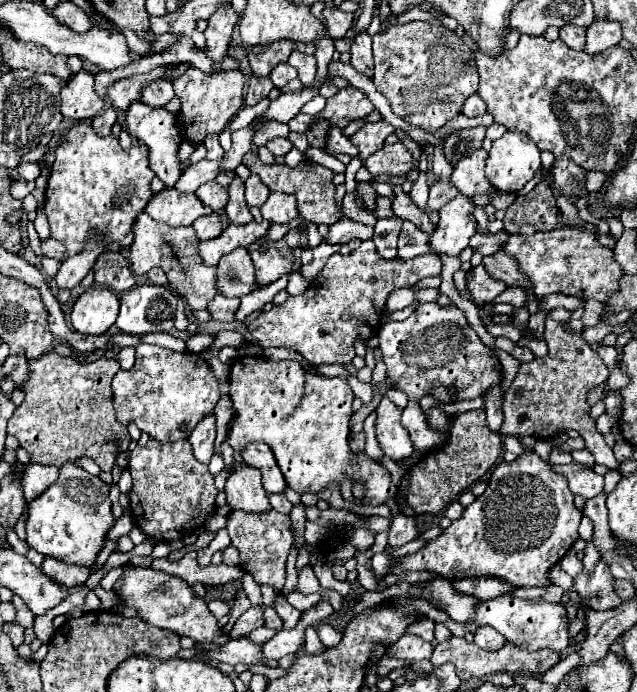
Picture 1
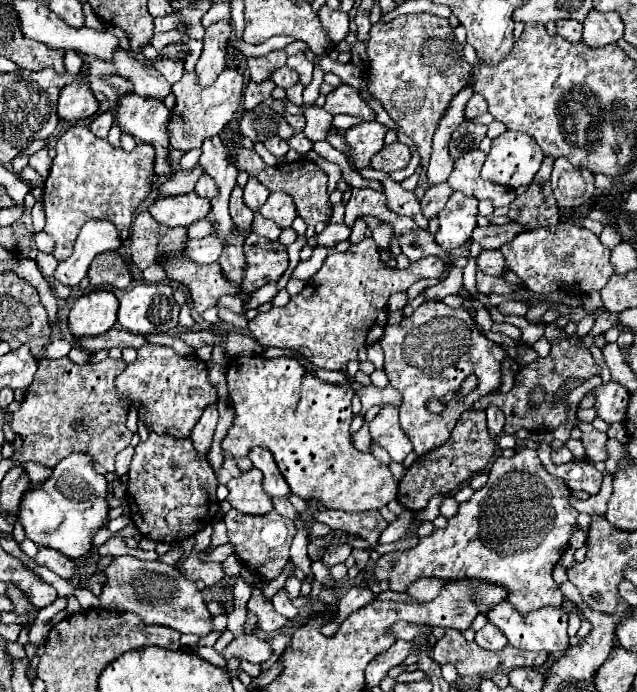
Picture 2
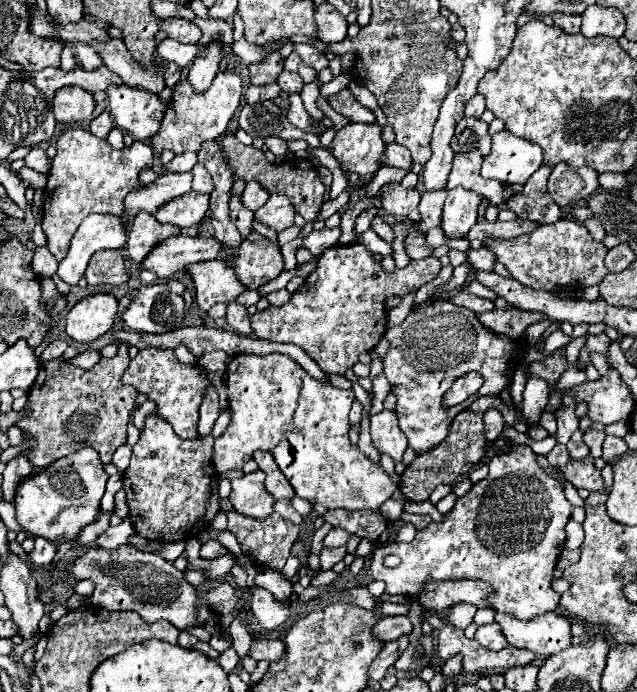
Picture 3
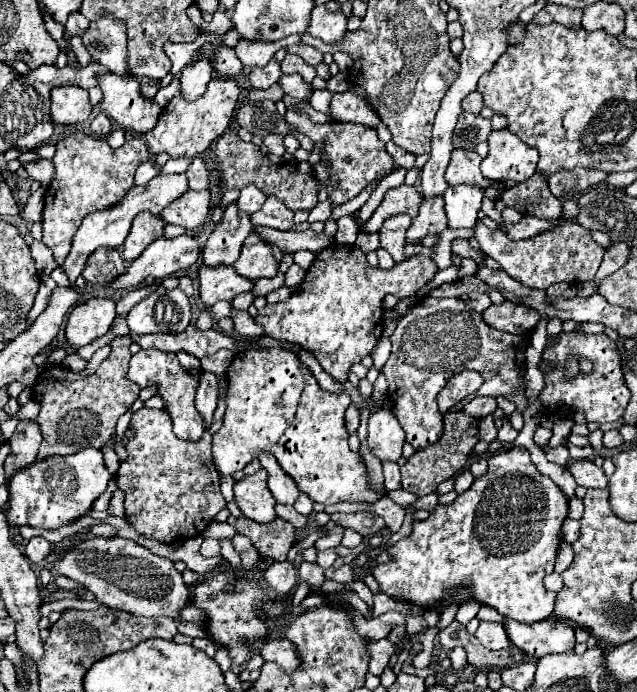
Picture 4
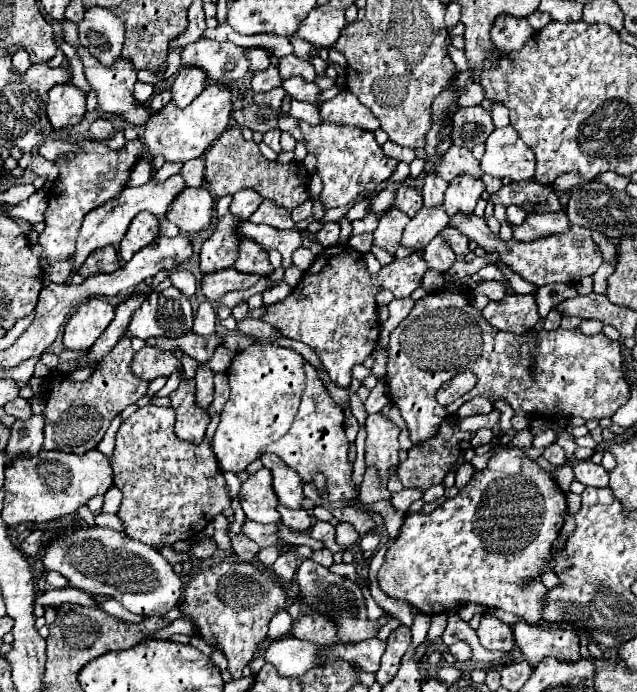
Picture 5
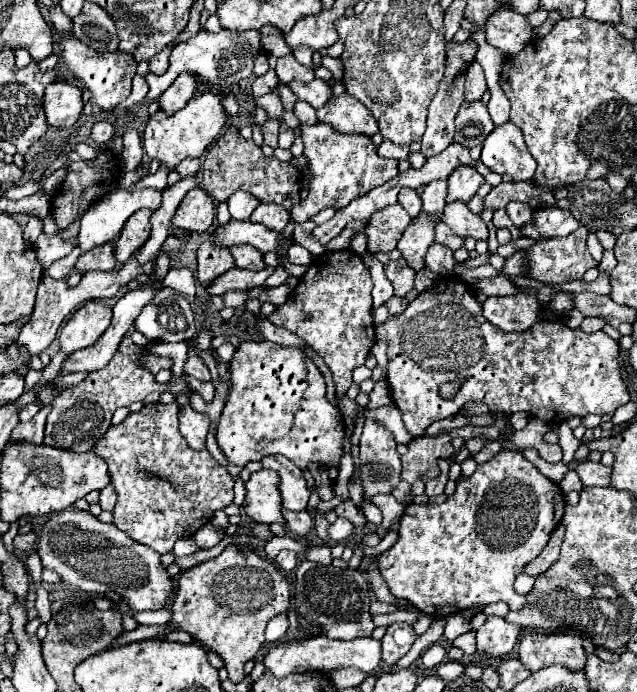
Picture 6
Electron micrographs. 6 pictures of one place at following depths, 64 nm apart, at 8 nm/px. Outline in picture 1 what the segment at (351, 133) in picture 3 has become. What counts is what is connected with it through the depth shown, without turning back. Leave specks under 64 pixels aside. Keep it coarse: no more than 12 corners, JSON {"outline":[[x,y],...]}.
{"outline":[[366,122],[350,136],[364,162],[384,146],[394,126]]}

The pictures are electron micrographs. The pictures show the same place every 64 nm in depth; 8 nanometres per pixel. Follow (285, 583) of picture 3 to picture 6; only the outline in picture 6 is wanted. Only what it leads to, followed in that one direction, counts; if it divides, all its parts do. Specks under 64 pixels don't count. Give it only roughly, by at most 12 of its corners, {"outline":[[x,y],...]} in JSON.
{"outline":[[282,550],[274,562],[290,572],[296,566],[296,552]]}

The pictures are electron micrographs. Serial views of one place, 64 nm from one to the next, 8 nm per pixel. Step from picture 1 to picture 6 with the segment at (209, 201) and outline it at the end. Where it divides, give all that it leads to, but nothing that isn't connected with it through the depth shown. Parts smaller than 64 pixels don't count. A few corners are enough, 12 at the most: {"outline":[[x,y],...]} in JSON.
{"outline":[[198,158],[182,160],[176,166],[180,176],[192,176],[200,170]]}

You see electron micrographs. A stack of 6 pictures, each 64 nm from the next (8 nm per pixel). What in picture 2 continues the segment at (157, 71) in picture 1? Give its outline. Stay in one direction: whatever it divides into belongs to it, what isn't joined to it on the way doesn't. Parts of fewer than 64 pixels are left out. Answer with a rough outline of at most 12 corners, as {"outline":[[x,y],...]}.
{"outline":[[118,74],[90,78],[92,92],[104,92],[112,104],[132,84]]}

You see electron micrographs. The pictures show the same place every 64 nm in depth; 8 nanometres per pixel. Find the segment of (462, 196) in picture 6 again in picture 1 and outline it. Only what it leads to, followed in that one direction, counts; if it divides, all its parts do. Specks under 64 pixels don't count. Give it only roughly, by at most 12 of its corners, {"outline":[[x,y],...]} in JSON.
{"outline":[[470,198],[440,210],[432,252],[458,256],[476,232]]}

